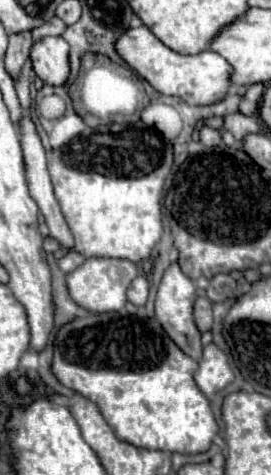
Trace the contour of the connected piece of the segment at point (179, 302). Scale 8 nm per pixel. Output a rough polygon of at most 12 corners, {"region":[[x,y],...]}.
{"region":[[177,262],[159,284],[155,318],[193,360],[201,332],[193,320],[195,284]]}

